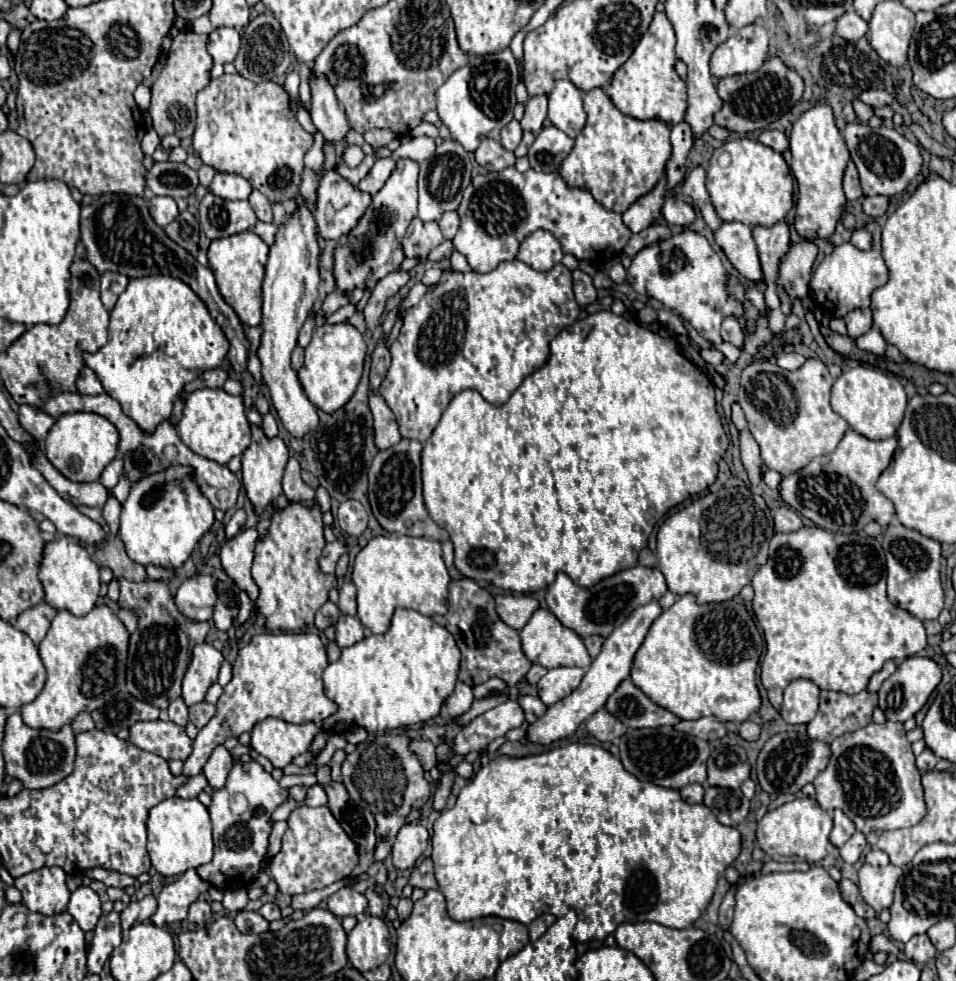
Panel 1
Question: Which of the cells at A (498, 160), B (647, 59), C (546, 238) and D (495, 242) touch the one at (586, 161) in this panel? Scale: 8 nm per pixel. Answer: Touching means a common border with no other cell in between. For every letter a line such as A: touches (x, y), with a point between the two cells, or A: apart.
A: apart
B: touches (633, 116)
C: apart
D: touches (590, 194)

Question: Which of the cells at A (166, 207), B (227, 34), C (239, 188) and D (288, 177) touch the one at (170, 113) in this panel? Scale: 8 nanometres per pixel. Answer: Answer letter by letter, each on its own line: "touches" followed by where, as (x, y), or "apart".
A: apart
B: touches (208, 51)
C: apart
D: touches (195, 107)

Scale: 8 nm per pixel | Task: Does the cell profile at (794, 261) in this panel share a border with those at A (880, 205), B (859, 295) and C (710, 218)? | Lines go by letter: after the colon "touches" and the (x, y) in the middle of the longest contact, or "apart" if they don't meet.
A: apart
B: touches (809, 280)
C: apart

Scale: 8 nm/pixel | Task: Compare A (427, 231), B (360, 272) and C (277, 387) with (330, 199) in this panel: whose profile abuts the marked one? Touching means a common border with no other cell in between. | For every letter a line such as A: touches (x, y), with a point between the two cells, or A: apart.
A: apart
B: touches (358, 219)
C: touches (315, 222)

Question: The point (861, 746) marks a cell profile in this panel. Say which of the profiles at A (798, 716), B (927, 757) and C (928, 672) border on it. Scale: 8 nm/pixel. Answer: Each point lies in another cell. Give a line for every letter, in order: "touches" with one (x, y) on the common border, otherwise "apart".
A: apart
B: touches (916, 765)
C: touches (895, 721)

